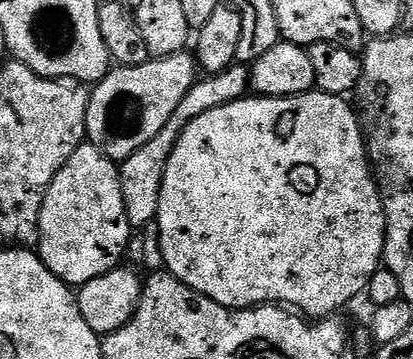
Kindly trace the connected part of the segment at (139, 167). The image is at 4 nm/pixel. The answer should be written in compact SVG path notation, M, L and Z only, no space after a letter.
M234 64L219 75L196 81L196 84L190 88L189 94L174 110L172 118L169 118L169 122L165 124L160 134L157 134L156 138L150 139L145 146L120 163L121 192L125 199L126 217L129 218L132 229L139 230L158 217L161 182L164 181L165 166L168 165L169 158L176 148L176 142L180 140L185 127L189 126L194 118L199 118L209 109L216 109L217 106L244 99L249 91L250 69L246 65Z

